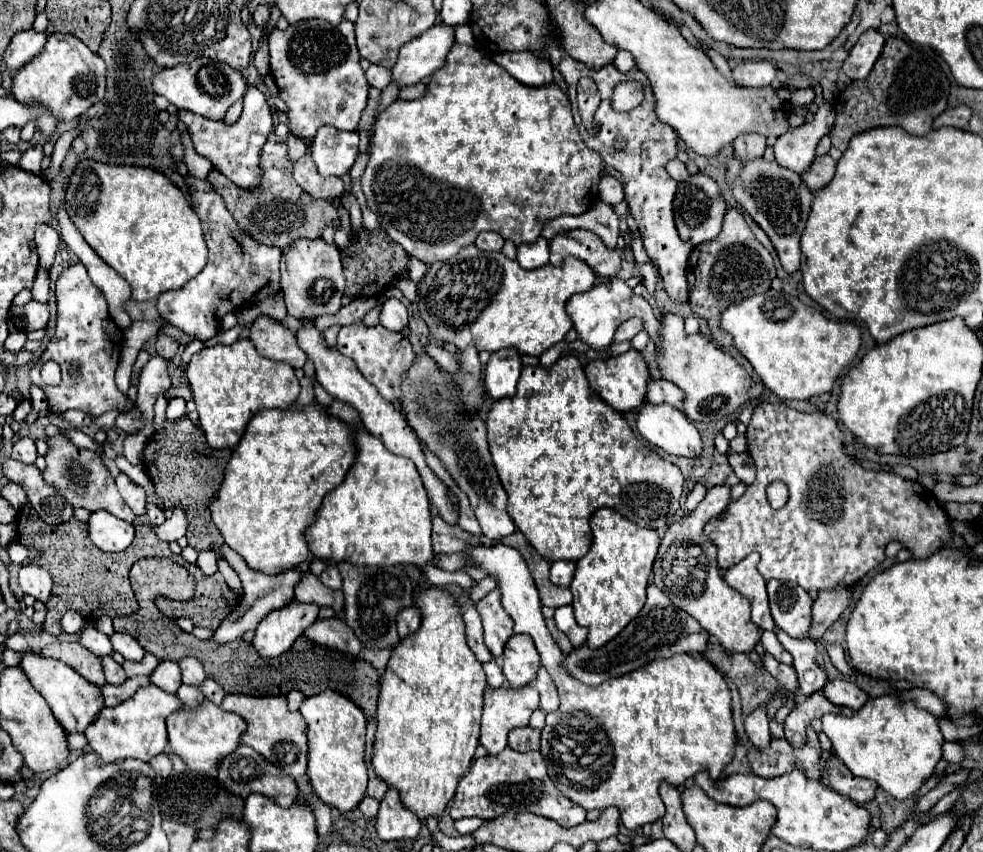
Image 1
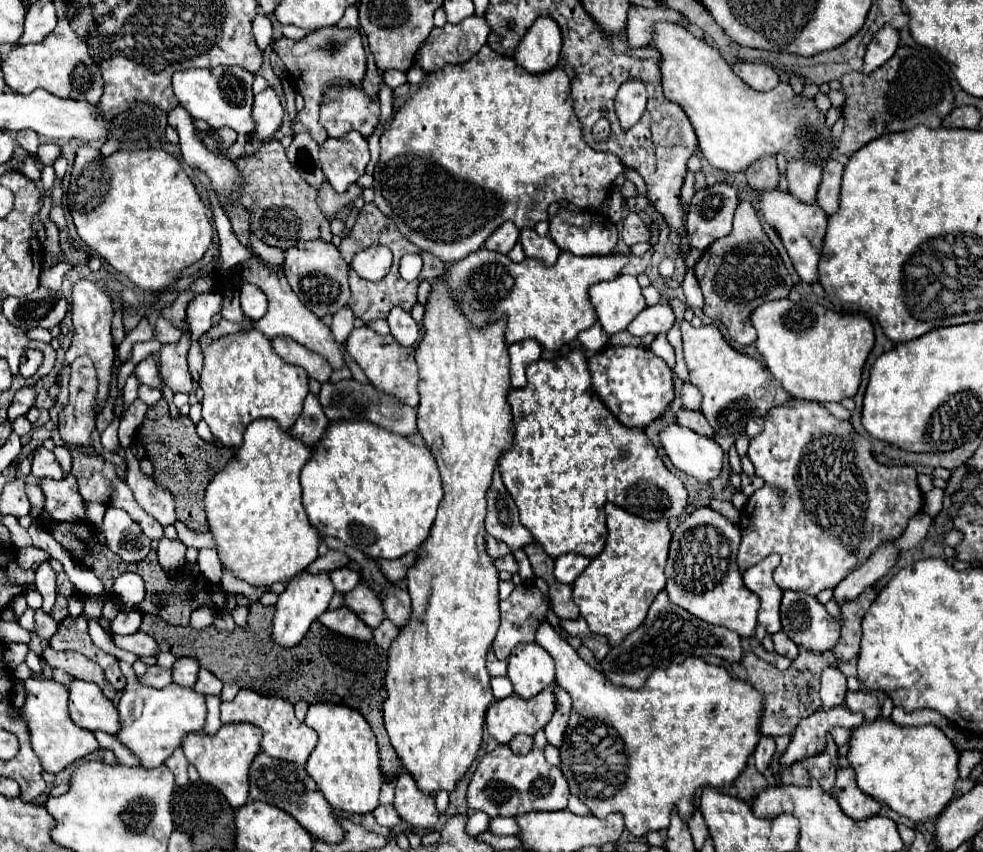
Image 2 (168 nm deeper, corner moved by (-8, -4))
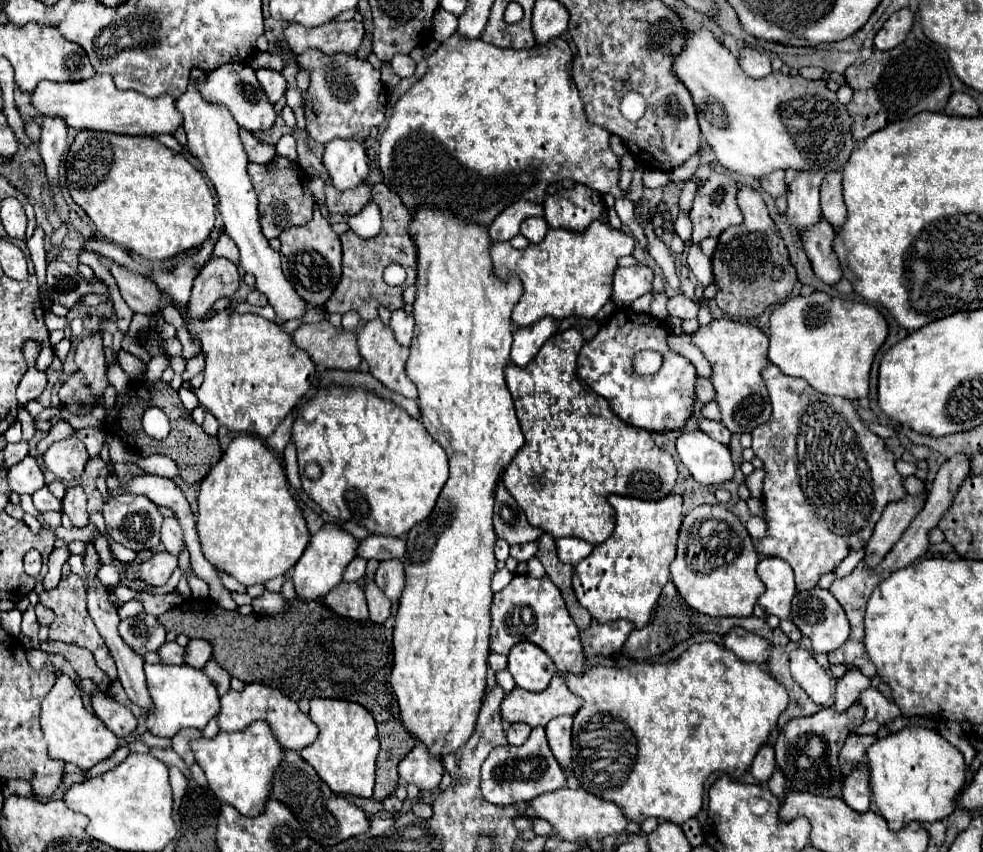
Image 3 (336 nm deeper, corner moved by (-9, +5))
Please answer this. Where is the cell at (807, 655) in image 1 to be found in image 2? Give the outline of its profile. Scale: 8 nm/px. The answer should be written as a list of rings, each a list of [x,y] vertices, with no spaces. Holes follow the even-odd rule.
[[[825,668],[821,676],[821,700],[823,708],[835,708],[845,702],[847,694],[847,678],[837,668]]]

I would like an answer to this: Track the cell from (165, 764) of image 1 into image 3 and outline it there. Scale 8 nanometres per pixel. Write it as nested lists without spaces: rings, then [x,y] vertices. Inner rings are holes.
[[[182,729],[172,737],[172,749],[184,759],[184,763],[190,767],[194,763],[194,753],[190,751],[190,739],[200,737],[198,729]]]

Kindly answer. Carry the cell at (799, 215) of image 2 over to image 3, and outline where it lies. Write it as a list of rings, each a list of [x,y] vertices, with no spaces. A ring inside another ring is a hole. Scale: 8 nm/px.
[[[820,219],[816,225],[806,227],[800,237],[816,277],[826,285],[834,285],[836,281],[840,281],[840,265],[836,261],[836,255],[832,253],[834,227],[826,219]]]

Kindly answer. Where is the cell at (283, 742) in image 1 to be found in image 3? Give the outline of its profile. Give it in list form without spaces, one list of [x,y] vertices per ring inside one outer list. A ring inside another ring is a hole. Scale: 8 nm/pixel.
[[[248,683],[244,687],[244,691],[228,691],[224,697],[220,697],[220,729],[222,731],[240,731],[244,727],[248,727],[248,723],[256,721],[256,719],[264,719],[268,721],[268,725],[272,725],[272,733],[276,735],[278,745],[282,745],[284,749],[294,749],[300,751],[308,745],[312,745],[318,737],[318,727],[312,723],[312,719],[308,715],[304,715],[298,709],[298,703],[292,701],[290,697],[286,697],[284,693],[280,693],[274,687],[262,685],[262,683]]]

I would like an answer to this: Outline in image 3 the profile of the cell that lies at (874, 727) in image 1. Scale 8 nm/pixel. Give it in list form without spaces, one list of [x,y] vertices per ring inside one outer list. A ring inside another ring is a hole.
[[[904,727],[902,731],[876,739],[866,749],[866,765],[870,769],[868,785],[876,807],[894,831],[910,821],[942,821],[954,811],[952,801],[966,783],[962,753],[940,733],[926,727]]]

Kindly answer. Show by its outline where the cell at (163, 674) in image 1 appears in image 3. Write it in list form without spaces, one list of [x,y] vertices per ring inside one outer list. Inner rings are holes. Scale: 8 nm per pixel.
[[[192,639],[188,645],[186,645],[186,655],[184,655],[184,663],[194,667],[194,669],[202,669],[206,665],[206,661],[210,659],[210,649],[212,645],[204,639]]]

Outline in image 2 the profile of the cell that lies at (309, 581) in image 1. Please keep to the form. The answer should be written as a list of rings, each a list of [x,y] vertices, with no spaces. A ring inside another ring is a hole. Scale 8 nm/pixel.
[[[359,584],[355,590],[345,594],[345,604],[371,628],[377,628],[385,618],[379,598],[365,584]]]

